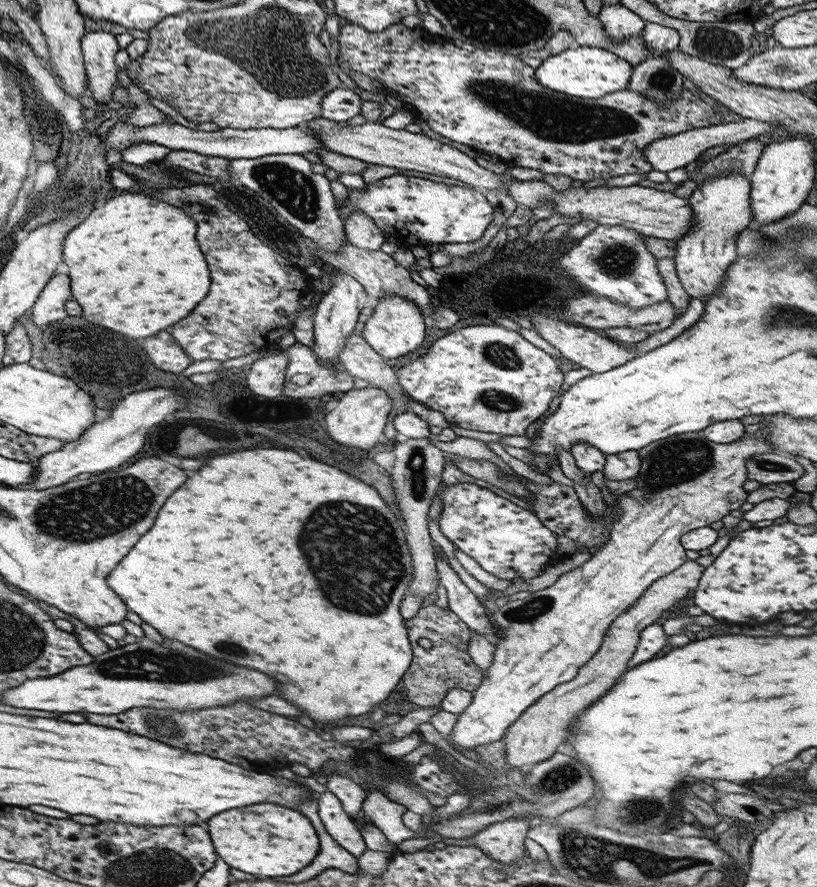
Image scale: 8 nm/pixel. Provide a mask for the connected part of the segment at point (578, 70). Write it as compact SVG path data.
M570 46L542 60L534 70L533 78L537 84L541 84L542 88L553 90L558 94L575 96L575 98L597 100L606 94L625 89L631 78L633 67L623 58L614 56L607 50L589 46Z

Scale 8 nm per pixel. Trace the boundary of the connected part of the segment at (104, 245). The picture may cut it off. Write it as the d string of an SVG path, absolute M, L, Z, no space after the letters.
M123 191L101 200L63 239L61 268L69 278L73 300L81 306L81 318L137 340L153 336L188 316L209 288L207 266L193 234L195 222L189 216L147 194Z

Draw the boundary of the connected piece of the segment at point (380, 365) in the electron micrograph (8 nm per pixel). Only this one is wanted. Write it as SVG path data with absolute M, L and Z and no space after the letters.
M361 335L347 336L343 350L337 358L341 371L367 381L370 388L381 390L389 396L390 410L393 410L395 417L409 413L409 403L412 399L401 389L394 370L385 364L385 359L381 358Z

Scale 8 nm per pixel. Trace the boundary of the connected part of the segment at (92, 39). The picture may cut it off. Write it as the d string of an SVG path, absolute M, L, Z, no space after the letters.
M91 30L81 38L81 53L89 90L96 102L108 104L117 83L113 56L118 51L115 38L103 30Z

